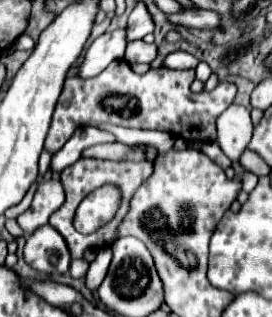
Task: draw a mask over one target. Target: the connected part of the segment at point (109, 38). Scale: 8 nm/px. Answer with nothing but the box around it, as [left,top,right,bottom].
[78,29,126,79]

